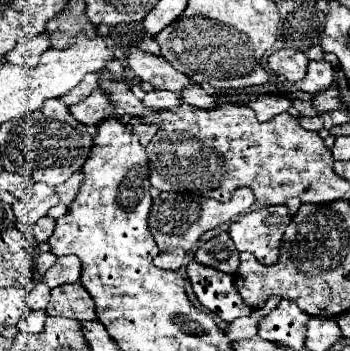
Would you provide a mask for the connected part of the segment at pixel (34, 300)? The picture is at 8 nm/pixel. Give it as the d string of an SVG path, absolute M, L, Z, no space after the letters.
M37 282L35 288L29 292L29 308L31 310L45 310L47 302L49 302L49 288L45 286L45 282Z

